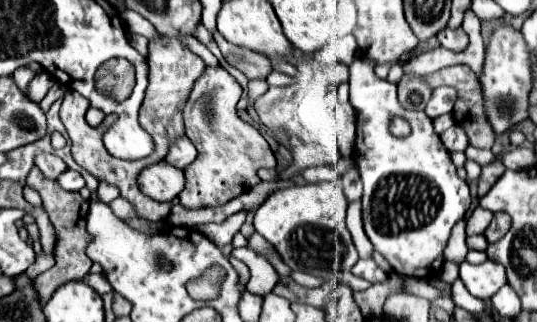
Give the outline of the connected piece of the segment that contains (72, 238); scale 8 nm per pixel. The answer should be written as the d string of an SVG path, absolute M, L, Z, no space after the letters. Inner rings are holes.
M33 167L31 173L27 175L27 185L41 193L43 207L49 213L49 219L51 219L51 223L57 229L55 265L49 271L45 271L45 273L41 273L41 275L37 275L33 279L35 291L39 291L39 303L45 305L49 301L49 297L55 293L57 287L65 285L67 281L81 281L81 279L85 279L85 275L91 269L91 259L85 253L85 249L87 249L87 231L83 229L83 221L87 219L87 211L89 211L89 201L85 201L79 193L65 191L57 181L51 181L51 179L43 177L43 173L39 173L37 167Z

